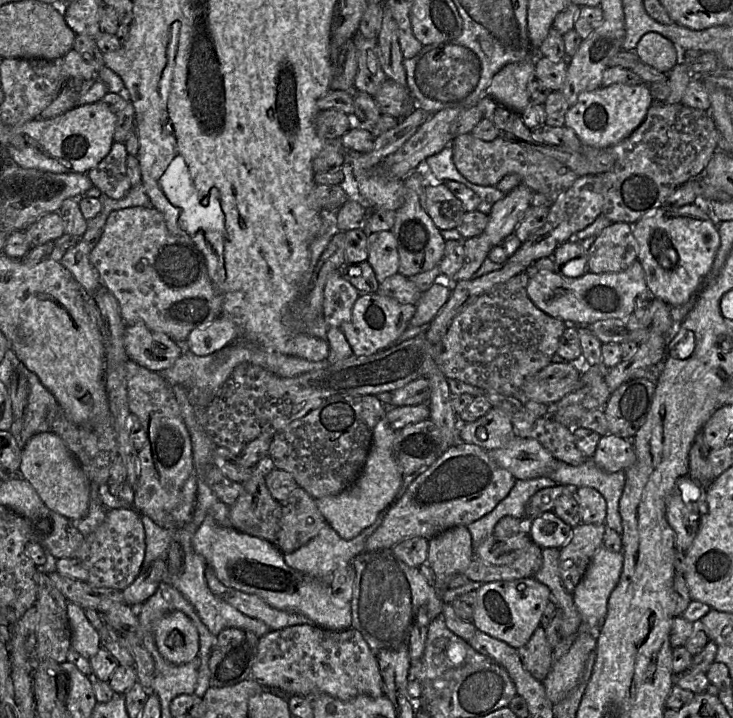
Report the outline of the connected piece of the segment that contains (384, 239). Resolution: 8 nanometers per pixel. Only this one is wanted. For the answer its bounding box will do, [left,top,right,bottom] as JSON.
[367,231,399,283]

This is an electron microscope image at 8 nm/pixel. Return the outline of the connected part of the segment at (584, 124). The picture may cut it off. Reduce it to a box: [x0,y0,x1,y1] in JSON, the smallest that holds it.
[564,83,653,148]

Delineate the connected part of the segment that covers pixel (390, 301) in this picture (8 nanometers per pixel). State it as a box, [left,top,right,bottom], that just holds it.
[339,293,416,356]

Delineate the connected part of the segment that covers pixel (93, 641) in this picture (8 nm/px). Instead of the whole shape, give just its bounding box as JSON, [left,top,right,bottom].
[67,602,102,659]

